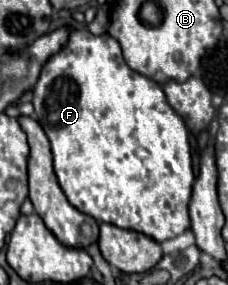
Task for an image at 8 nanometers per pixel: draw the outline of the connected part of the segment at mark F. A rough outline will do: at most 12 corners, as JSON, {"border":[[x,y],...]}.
{"border":[[115,38],[33,88],[59,186],[155,242],[189,228],[189,130]]}

